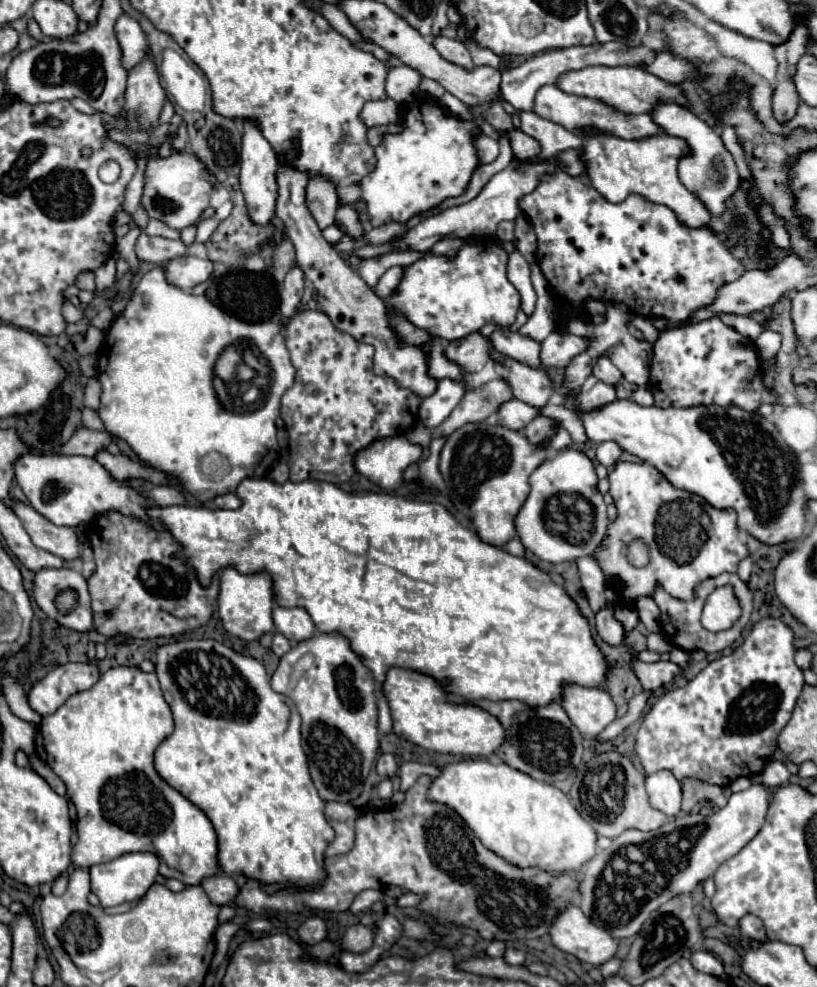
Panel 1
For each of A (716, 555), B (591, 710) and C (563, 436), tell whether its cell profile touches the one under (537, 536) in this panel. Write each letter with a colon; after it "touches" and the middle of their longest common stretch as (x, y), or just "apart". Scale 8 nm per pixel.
A: touches (603, 540)
B: apart
C: touches (560, 450)

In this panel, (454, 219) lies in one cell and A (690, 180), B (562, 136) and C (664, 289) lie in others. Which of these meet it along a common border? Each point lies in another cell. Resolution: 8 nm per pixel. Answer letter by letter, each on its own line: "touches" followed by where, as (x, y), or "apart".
A: apart
B: touches (556, 153)
C: touches (540, 182)

